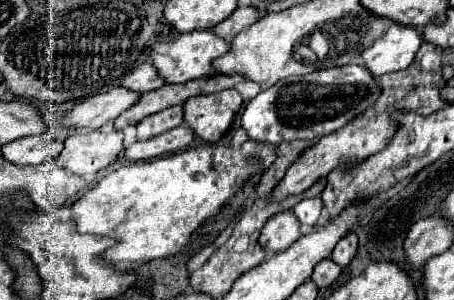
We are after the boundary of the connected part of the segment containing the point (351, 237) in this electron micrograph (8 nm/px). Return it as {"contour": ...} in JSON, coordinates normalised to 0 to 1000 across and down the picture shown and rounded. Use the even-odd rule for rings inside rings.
{"contour":[[[767,773],[767,787],[758,787],[758,793],[740,813],[740,827],[731,833],[727,867],[736,867],[736,873],[749,880],[749,887],[767,887],[767,873],[771,873],[771,867],[780,860],[780,847],[784,847],[784,820],[789,820],[784,780],[780,780],[780,773]]]}

